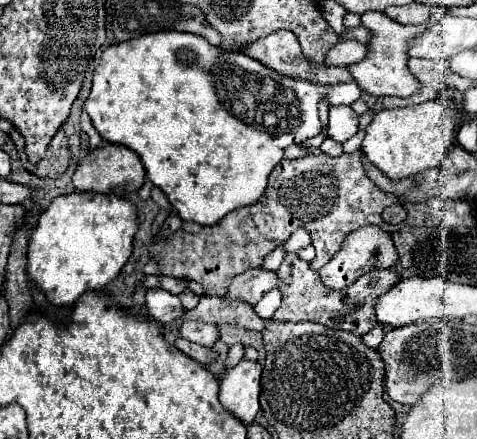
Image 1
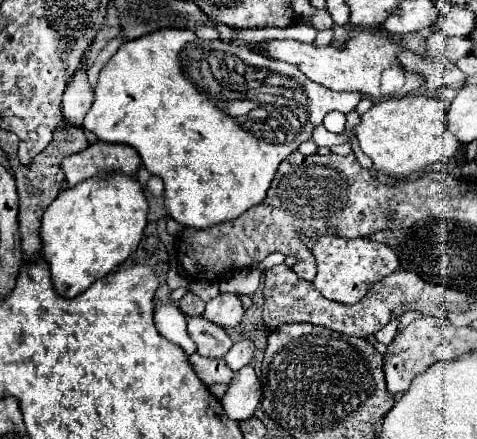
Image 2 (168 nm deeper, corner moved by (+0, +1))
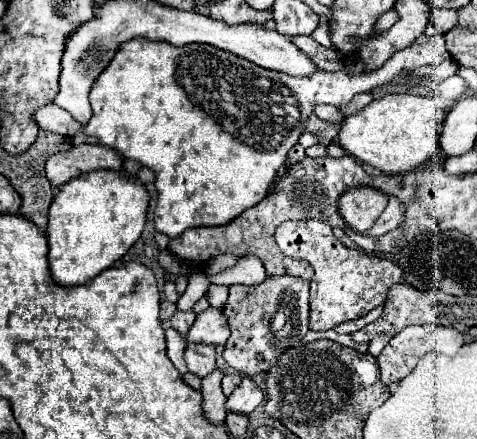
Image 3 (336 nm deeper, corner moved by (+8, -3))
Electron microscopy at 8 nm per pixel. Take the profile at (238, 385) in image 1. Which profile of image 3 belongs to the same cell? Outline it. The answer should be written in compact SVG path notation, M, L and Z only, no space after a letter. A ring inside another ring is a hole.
M246 376L236 388L234 392L226 398L226 412L238 412L238 414L250 414L260 402L264 400L262 390Z

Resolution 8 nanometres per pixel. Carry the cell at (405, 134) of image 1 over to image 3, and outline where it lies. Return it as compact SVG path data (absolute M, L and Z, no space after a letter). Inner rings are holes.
M388 94L372 100L364 110L354 116L346 116L338 134L338 144L384 174L404 174L416 170L436 156L440 150L440 124L450 108L450 102L440 96L418 94Z

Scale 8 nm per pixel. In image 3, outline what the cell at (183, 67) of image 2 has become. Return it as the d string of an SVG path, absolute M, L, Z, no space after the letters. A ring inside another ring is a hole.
M422 34L418 40L414 40L414 44L410 44L410 46L406 46L404 50L398 50L398 52L394 52L394 56L382 66L382 68L378 68L376 72L370 72L370 74L348 74L348 72L324 72L324 70L320 70L320 72L316 72L316 74L312 74L312 76L308 76L308 78L294 78L294 76L288 76L288 74L282 74L282 72L274 72L274 70L266 70L266 68L260 68L260 66L256 66L256 64L252 64L252 62L248 62L248 60L244 60L244 58L238 58L238 56L234 56L234 54L230 54L230 52L226 52L226 50L218 50L218 48L214 48L214 46L206 46L204 50L198 50L198 46L194 46L194 44L186 44L186 46L172 46L172 44L168 44L168 42L152 42L152 40L148 40L148 38L134 38L134 40L128 40L128 42L124 42L122 46L120 46L120 50L116 52L116 56L110 60L110 64L106 66L106 70L96 78L96 82L92 84L92 90L90 90L90 104L92 104L92 110L94 110L94 114L92 114L92 118L90 118L90 122L82 128L82 132L86 134L86 136L92 136L92 138L98 138L98 144L102 144L102 146L108 146L108 148L114 148L114 150L118 150L124 158L130 158L130 160L136 160L136 162L140 162L142 166L146 166L146 168L150 168L150 170L154 170L155 174L155 187L158 192L158 198L156 200L156 210L154 210L154 226L156 226L156 230L158 232L164 232L166 236L170 236L170 238L176 238L176 236L180 236L186 228L192 228L192 226L222 226L222 224L228 224L230 220L234 220L240 212L244 212L246 208L252 208L254 204L258 204L262 198L264 198L264 194L268 192L268 188L270 188L270 184L274 182L274 178L278 176L278 170L284 166L284 162L286 162L286 156L288 156L288 152L290 152L290 148L298 142L298 138L302 136L302 132L304 132L304 128L306 128L306 124L308 124L308 118L310 118L310 114L314 114L314 108L318 106L318 104L332 104L332 106L336 106L336 108L340 108L340 106L346 106L346 104L350 104L350 100L356 96L356 94L362 94L362 92L370 92L372 88L376 88L376 86L384 86L384 84L392 84L400 74L408 74L408 72L412 72L412 70L416 70L416 68L422 68L422 66L428 66L428 64L442 64L444 60L448 60L450 58L450 52L448 52L448 48L446 48L446 42L444 42L444 36L442 34L436 34L436 36L428 36L428 34ZM208 100L234 100L234 108L236 108L236 114L234 114L234 132L240 132L240 136L234 136L234 134L230 134L230 132L226 132L224 130L224 126L222 126L222 122L218 122L212 114L210 114L210 110L208 110L208 106L204 106Z

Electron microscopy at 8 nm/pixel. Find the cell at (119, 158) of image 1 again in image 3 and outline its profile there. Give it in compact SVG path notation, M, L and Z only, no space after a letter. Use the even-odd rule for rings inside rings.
M98 144L72 146L68 152L58 152L46 160L46 176L52 186L62 186L68 180L90 170L122 170L122 156L116 150Z

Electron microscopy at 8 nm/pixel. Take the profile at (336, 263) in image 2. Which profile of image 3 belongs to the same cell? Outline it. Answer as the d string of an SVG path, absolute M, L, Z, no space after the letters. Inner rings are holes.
M298 220L298 222L284 222L276 228L276 244L284 254L296 260L306 260L314 268L314 278L310 280L310 328L312 330L328 330L346 320L356 320L366 316L372 308L384 302L388 288L392 284L402 282L402 272L396 264L386 258L366 254L362 250L346 248L340 240L334 238L332 228L320 220Z

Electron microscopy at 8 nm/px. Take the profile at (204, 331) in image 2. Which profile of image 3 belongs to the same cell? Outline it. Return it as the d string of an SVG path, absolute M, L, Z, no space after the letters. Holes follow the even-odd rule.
M188 342L184 358L188 362L188 370L192 374L198 374L200 378L204 378L216 368L216 348L212 344Z

